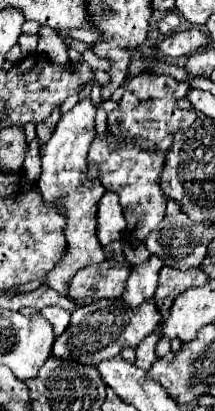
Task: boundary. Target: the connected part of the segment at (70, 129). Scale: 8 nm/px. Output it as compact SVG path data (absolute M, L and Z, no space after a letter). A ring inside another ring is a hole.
M90 98L80 100L70 112L66 112L60 122L56 124L56 130L52 138L42 146L40 150L40 160L42 160L42 176L38 180L40 192L48 204L56 202L56 196L64 198L66 204L66 240L68 240L68 252L66 256L58 262L58 266L48 274L46 286L58 290L60 294L66 294L70 278L84 266L88 264L98 264L102 262L104 250L100 240L96 240L96 204L100 202L100 196L104 196L104 186L96 178L88 178L88 146L96 136L94 130L94 116L96 116L96 106L92 104Z

